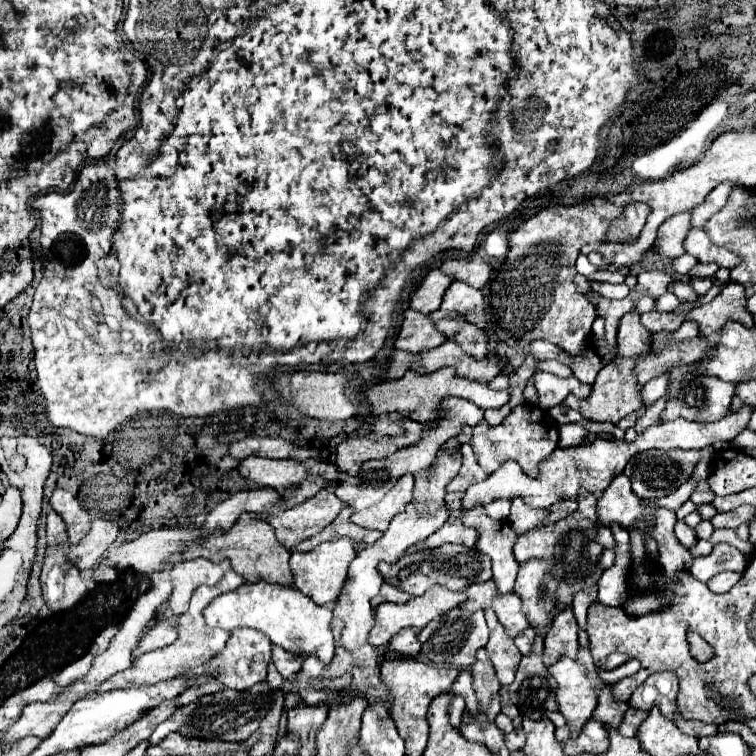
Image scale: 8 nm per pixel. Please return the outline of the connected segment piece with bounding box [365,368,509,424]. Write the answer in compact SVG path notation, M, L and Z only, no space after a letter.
M443 368L443 370L437 370L433 374L425 374L425 376L417 376L415 372L405 372L405 376L399 380L391 380L391 382L383 382L383 384L375 384L375 386L367 388L365 396L367 396L369 404L373 406L374 419L379 418L379 416L389 416L389 420L401 422L399 417L403 414L403 416L421 424L423 422L429 424L429 422L437 420L437 410L439 410L439 404L445 396L467 398L467 400L475 402L481 410L501 408L503 404L509 402L507 390L495 392L495 390L489 390L481 382L475 382L469 378L459 378L459 376L455 376L453 368Z

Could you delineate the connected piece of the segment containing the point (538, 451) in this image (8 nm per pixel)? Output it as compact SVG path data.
M519 404L499 426L487 426L485 420L479 422L473 428L473 438L469 444L473 452L477 454L479 466L485 472L495 472L501 462L511 458L519 462L522 470L527 472L528 476L536 478L539 474L537 464L557 448L557 442L559 442L559 430L557 426L547 426L547 412L539 410L533 404Z

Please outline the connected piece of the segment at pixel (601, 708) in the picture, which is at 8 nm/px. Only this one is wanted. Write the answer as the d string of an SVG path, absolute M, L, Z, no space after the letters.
M597 680L597 708L593 712L593 718L617 728L625 716L625 712L629 710L629 704L625 702L617 702L609 690L609 686L603 686L601 680Z

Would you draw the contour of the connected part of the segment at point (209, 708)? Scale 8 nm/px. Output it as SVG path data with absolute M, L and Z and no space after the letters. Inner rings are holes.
M267 682L255 684L249 690L237 692L237 690L223 690L217 694L209 694L199 698L197 702L177 708L167 720L165 728L157 728L151 734L151 744L161 742L171 732L181 732L191 738L203 738L203 740L225 740L225 742L243 742L259 728L259 720L265 718L269 712L269 706L273 702L273 694L267 686Z

